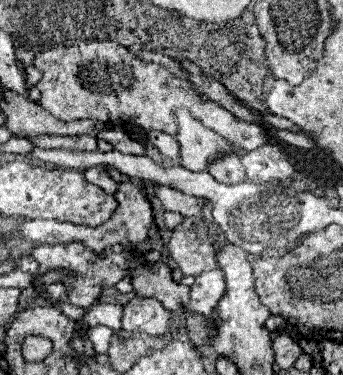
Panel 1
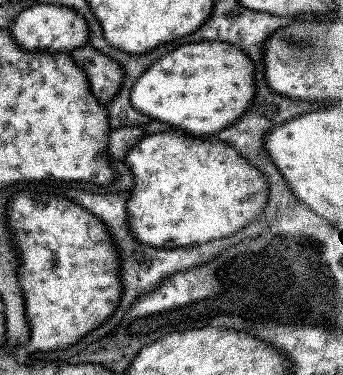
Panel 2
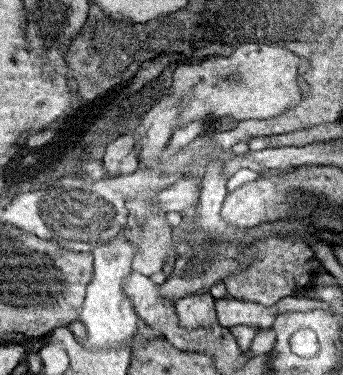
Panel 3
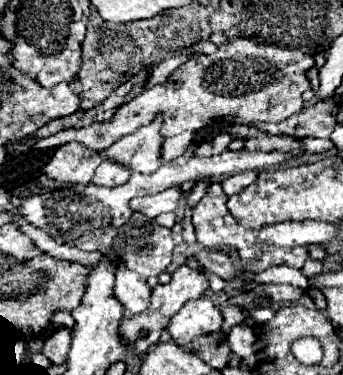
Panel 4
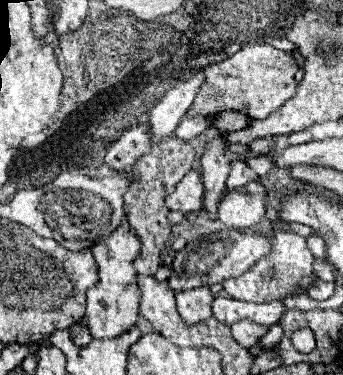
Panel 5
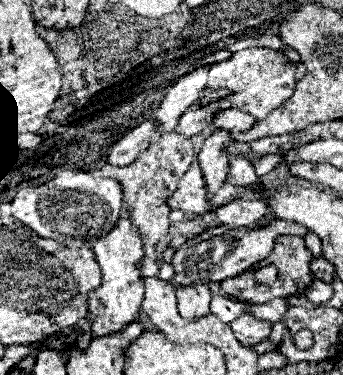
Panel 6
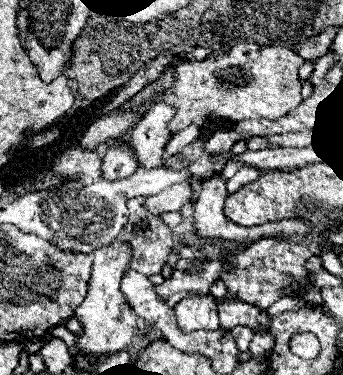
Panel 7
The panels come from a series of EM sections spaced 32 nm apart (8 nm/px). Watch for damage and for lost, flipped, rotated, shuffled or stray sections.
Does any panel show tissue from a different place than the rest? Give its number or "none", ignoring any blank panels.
2

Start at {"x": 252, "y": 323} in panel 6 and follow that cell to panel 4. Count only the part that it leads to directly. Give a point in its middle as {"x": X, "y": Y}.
{"x": 242, "y": 338}

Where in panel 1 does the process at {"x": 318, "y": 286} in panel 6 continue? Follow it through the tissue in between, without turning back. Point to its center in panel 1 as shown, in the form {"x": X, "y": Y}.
{"x": 2, "y": 303}

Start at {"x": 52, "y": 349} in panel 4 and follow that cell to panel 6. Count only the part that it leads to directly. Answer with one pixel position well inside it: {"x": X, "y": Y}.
{"x": 50, "y": 369}

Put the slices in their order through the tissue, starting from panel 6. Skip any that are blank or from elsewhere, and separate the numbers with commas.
6, 5, 3, 7, 1, 4

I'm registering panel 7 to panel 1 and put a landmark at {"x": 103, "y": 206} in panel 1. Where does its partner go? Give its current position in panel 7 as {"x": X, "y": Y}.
{"x": 239, "y": 206}

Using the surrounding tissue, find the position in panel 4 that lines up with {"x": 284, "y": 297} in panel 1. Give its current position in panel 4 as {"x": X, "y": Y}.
{"x": 58, "y": 297}

